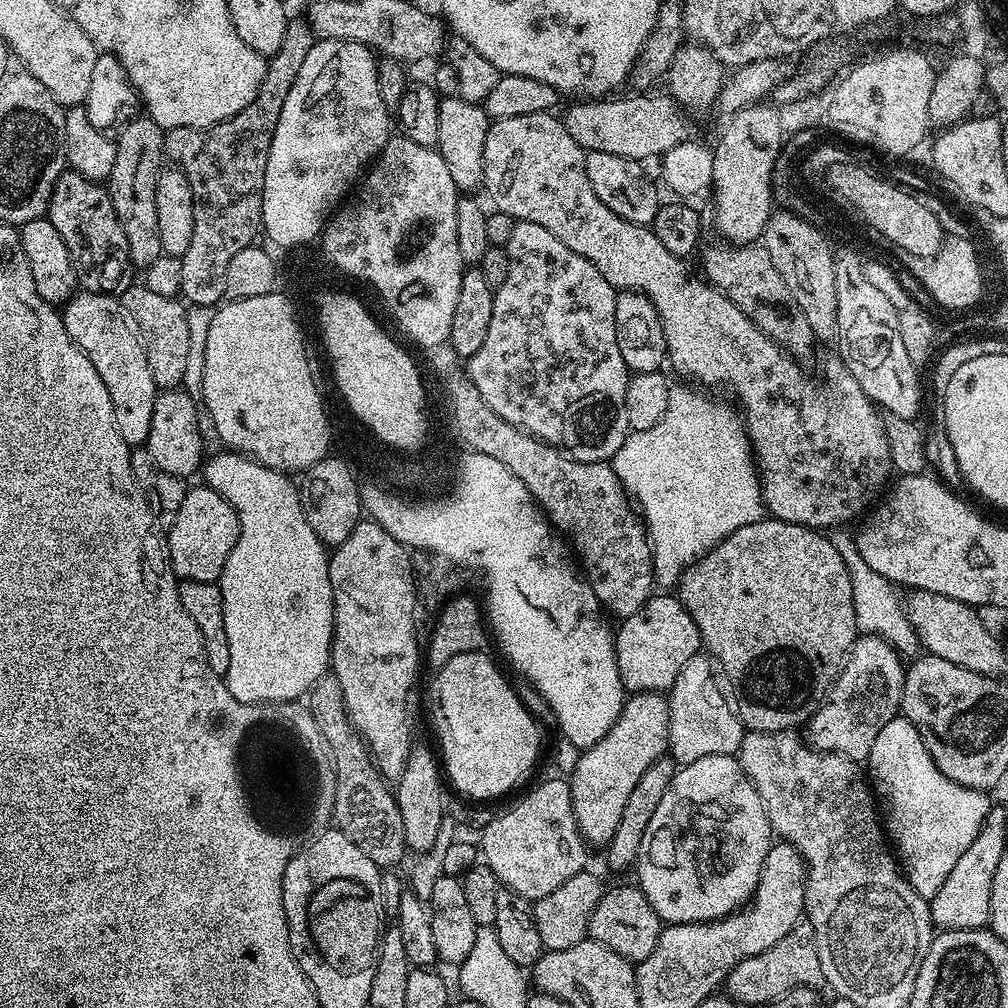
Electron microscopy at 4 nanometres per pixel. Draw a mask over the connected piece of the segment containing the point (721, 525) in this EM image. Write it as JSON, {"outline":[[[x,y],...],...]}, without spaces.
{"outline":[[[673,387],[668,393],[666,414],[662,414],[662,418],[658,422],[654,422],[654,426],[650,426],[650,430],[638,430],[637,432],[629,431],[627,438],[622,442],[622,446],[611,458],[610,463],[612,469],[618,474],[618,478],[624,484],[625,489],[634,497],[635,503],[642,513],[643,519],[646,521],[648,535],[652,542],[652,574],[655,583],[659,585],[659,587],[660,584],[664,587],[661,589],[671,589],[668,587],[670,587],[671,584],[673,587],[673,585],[679,581],[680,577],[684,575],[684,569],[687,568],[689,564],[703,556],[709,548],[716,547],[720,541],[726,539],[734,530],[765,519],[766,509],[764,507],[764,500],[761,496],[760,478],[757,475],[757,467],[754,463],[752,446],[749,443],[748,435],[745,432],[745,424],[741,413],[737,411],[732,404],[731,406],[723,404],[720,400],[711,400],[710,397],[703,396],[702,393],[695,392],[692,388]]]}

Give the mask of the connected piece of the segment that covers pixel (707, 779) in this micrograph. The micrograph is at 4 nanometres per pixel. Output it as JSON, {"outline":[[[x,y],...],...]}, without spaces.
{"outline":[[[707,756],[698,762],[681,767],[678,772],[679,779],[672,787],[662,794],[662,802],[658,802],[658,810],[654,810],[654,818],[650,818],[646,846],[638,850],[638,858],[634,865],[634,873],[638,879],[638,886],[644,891],[645,898],[654,906],[665,925],[670,924],[704,924],[707,920],[720,920],[724,916],[731,916],[733,912],[743,909],[756,893],[758,878],[762,874],[762,866],[766,862],[766,854],[774,843],[772,821],[769,809],[766,807],[765,797],[758,794],[758,790],[748,781],[739,759],[731,756]]]}

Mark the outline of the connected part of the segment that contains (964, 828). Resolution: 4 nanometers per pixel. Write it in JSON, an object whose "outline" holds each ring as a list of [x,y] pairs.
{"outline":[[[900,714],[880,730],[866,764],[882,809],[885,829],[896,849],[905,880],[930,900],[978,836],[992,801],[985,791],[964,787],[938,771],[926,750],[924,737]]]}

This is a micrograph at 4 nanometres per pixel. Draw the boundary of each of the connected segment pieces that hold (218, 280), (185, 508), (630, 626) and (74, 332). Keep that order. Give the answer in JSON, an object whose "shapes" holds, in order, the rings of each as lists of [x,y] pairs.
{"shapes":[[[[293,17],[287,26],[286,35],[282,38],[282,45],[273,54],[267,57],[264,65],[264,77],[262,78],[262,86],[258,86],[258,94],[254,98],[254,102],[250,102],[250,106],[246,106],[246,110],[239,112],[237,116],[231,116],[229,120],[224,120],[221,124],[214,124],[211,128],[169,128],[164,134],[164,155],[170,161],[173,160],[175,167],[184,175],[186,182],[190,182],[190,190],[194,198],[194,238],[190,238],[190,247],[186,249],[186,254],[180,257],[182,262],[182,282],[180,283],[179,295],[183,297],[189,305],[192,304],[212,304],[216,306],[225,299],[224,283],[226,282],[226,266],[230,266],[230,261],[234,258],[234,254],[238,254],[238,250],[246,250],[253,247],[252,240],[262,232],[260,219],[262,218],[262,202],[264,201],[264,179],[266,178],[266,162],[270,158],[270,146],[274,138],[274,130],[278,126],[278,118],[282,118],[282,105],[286,102],[286,94],[290,94],[290,86],[294,86],[294,78],[298,78],[298,70],[302,70],[302,61],[306,59],[306,54],[310,52],[315,44],[315,36],[309,30],[307,21],[303,18]]],[[[207,486],[199,487],[189,487],[185,491],[182,506],[178,506],[175,516],[171,517],[172,529],[166,532],[168,561],[180,580],[214,584],[226,566],[226,558],[230,558],[230,550],[234,550],[238,542],[240,523],[234,506],[230,506],[221,492]]],[[[653,594],[648,601],[634,614],[623,617],[619,621],[620,629],[617,627],[614,632],[616,642],[616,661],[618,662],[618,674],[625,689],[629,693],[638,692],[659,692],[667,693],[674,686],[682,666],[690,662],[690,658],[701,651],[700,631],[694,626],[694,618],[684,609],[684,603],[672,594]]],[[[81,291],[63,305],[62,315],[70,338],[94,362],[94,370],[98,370],[98,378],[102,378],[110,394],[118,434],[130,446],[147,445],[158,389],[150,374],[144,344],[119,299],[112,294]]]]}

